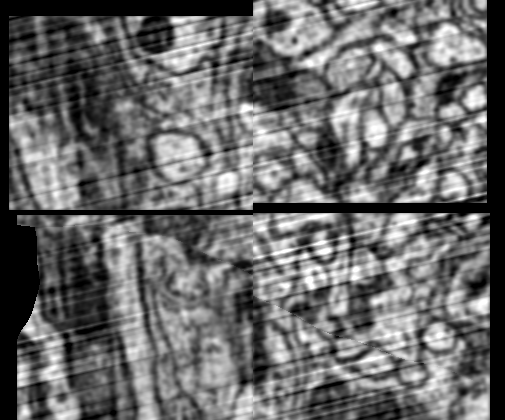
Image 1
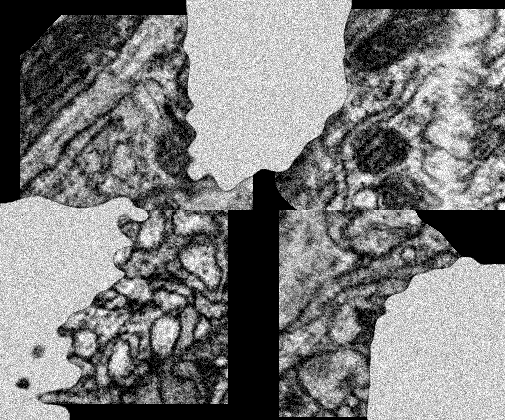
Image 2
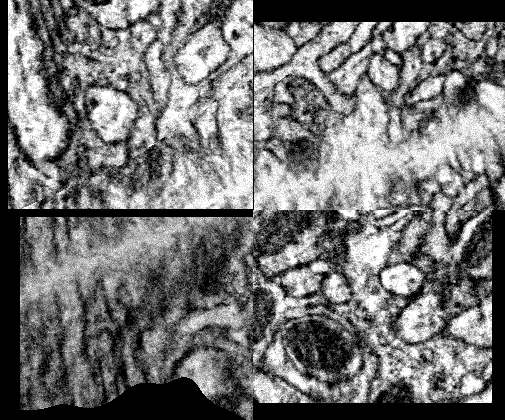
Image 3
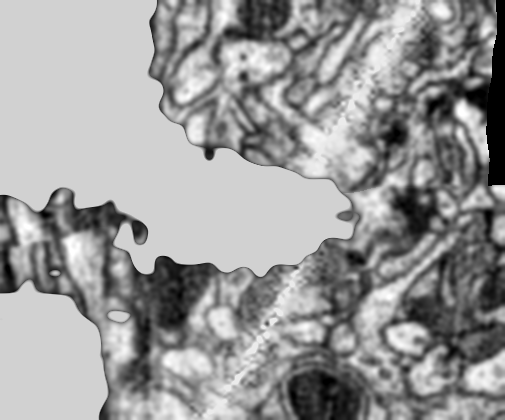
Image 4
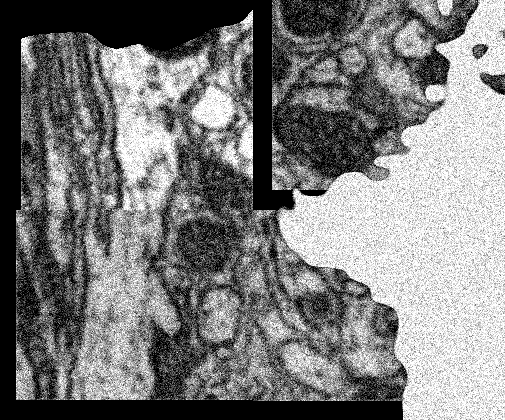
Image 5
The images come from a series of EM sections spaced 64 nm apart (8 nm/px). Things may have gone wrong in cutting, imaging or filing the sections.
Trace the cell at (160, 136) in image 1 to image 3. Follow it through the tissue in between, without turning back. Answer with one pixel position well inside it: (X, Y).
(114, 115)

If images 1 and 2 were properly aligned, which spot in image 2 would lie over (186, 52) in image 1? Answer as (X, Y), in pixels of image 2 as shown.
(351, 228)

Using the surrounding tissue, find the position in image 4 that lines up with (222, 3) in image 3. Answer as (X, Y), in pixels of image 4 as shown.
(209, 29)

